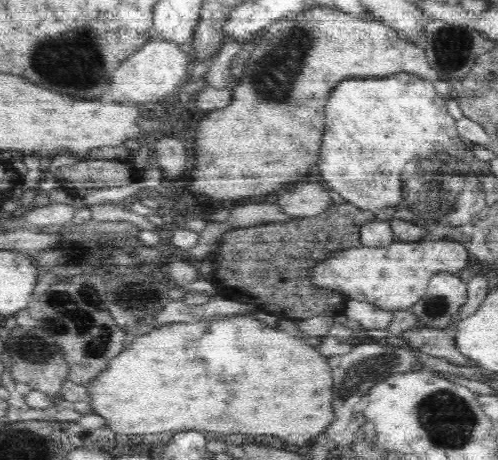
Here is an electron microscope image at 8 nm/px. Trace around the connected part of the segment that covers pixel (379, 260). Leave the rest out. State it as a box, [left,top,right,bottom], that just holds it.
[309,240,475,311]

